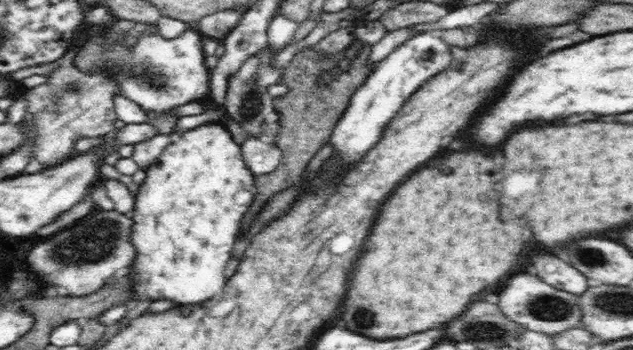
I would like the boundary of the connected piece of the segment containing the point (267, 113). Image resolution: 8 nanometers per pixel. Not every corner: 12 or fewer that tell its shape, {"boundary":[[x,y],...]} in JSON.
{"boundary":[[267,44],[228,78],[222,108],[250,136],[278,120],[268,86],[280,82]]}

